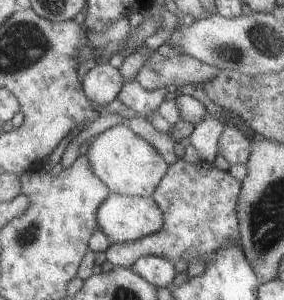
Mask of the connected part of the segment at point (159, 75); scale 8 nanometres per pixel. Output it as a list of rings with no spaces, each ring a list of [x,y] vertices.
[[[156,50],[147,59],[136,79],[148,91],[173,86],[181,89],[186,84],[201,88],[221,70],[204,63],[194,56],[183,53],[181,56],[165,58]]]

